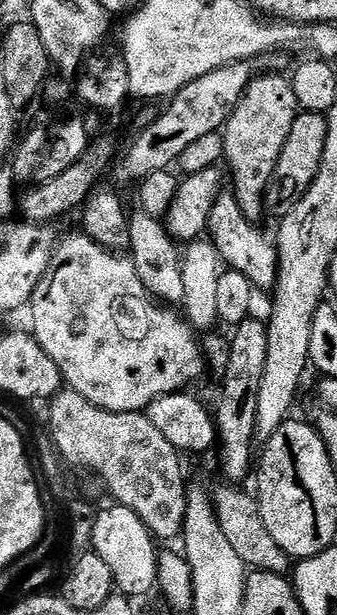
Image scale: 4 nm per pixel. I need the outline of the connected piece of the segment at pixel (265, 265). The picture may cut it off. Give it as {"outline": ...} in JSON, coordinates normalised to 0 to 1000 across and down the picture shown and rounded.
{"outline":[[[659,315],[644,320],[629,346],[620,348],[611,376],[674,436],[700,436],[709,441],[700,444],[709,444],[718,454],[742,455],[766,470],[813,470],[834,441],[831,416],[819,398],[804,398],[789,384],[757,369],[760,366],[715,341],[694,315]]]}

